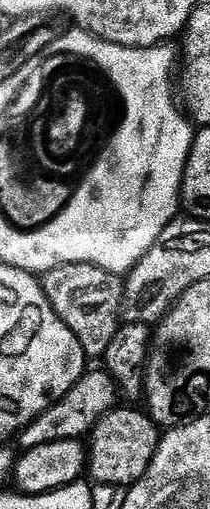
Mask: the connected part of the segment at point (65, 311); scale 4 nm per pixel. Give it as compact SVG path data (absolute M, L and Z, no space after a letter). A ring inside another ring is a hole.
M57 264L53 270L42 273L41 283L55 313L80 337L106 346L119 333L119 307L125 304L125 280L122 275L106 272L96 264Z

